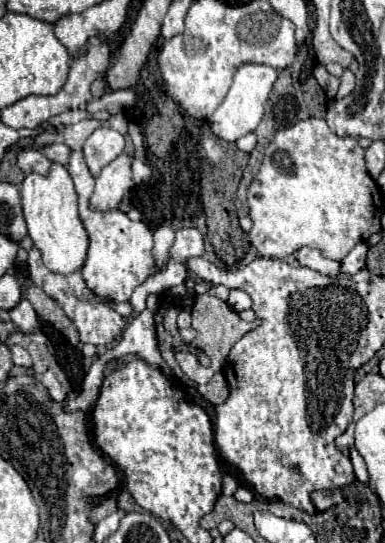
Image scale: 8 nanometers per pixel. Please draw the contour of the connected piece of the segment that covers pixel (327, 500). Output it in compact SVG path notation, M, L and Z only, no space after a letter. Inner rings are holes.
M317 491L317 493L313 493L313 503L317 509L325 509L325 507L331 507L333 503L337 503L337 499L333 499L333 493L329 493L329 491Z

